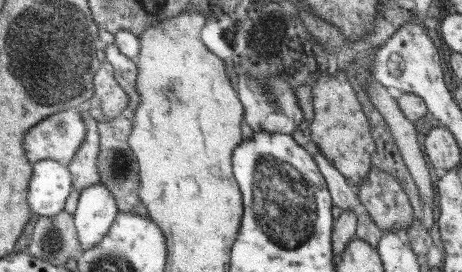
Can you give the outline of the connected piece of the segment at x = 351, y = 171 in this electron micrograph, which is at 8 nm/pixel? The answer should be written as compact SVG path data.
M324 71L313 86L315 117L310 123L312 142L322 150L328 160L332 160L336 168L358 188L369 175L372 167L372 154L378 150L372 138L372 125L364 112L361 98L354 90L346 72L330 74Z

